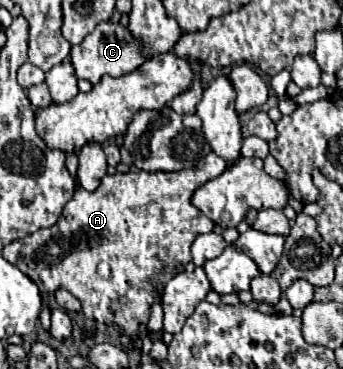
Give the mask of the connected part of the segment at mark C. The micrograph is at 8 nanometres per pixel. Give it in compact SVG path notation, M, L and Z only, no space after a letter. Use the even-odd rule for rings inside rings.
M114 22L98 24L98 28L94 28L94 32L90 32L82 40L82 44L72 46L70 58L72 58L72 64L76 68L76 76L90 80L92 84L98 84L104 74L122 76L122 74L134 72L136 68L140 68L148 60L148 56L144 56L142 40L138 40L126 26L114 24Z

